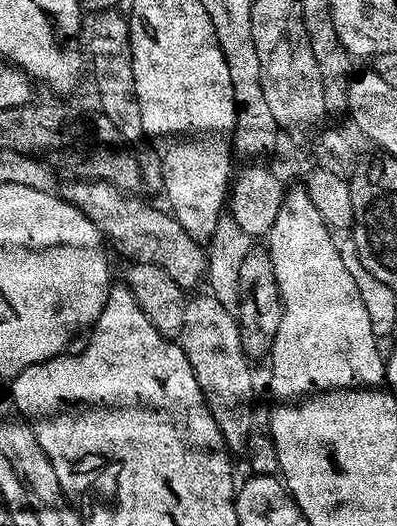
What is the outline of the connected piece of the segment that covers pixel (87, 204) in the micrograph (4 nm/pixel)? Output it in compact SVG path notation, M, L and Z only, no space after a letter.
M100 179L67 181L61 190L62 198L72 203L103 234L112 248L116 247L132 264L148 262L160 266L181 288L190 289L204 282L207 273L207 252L162 206L154 207L146 198L138 199L135 193L128 193Z

